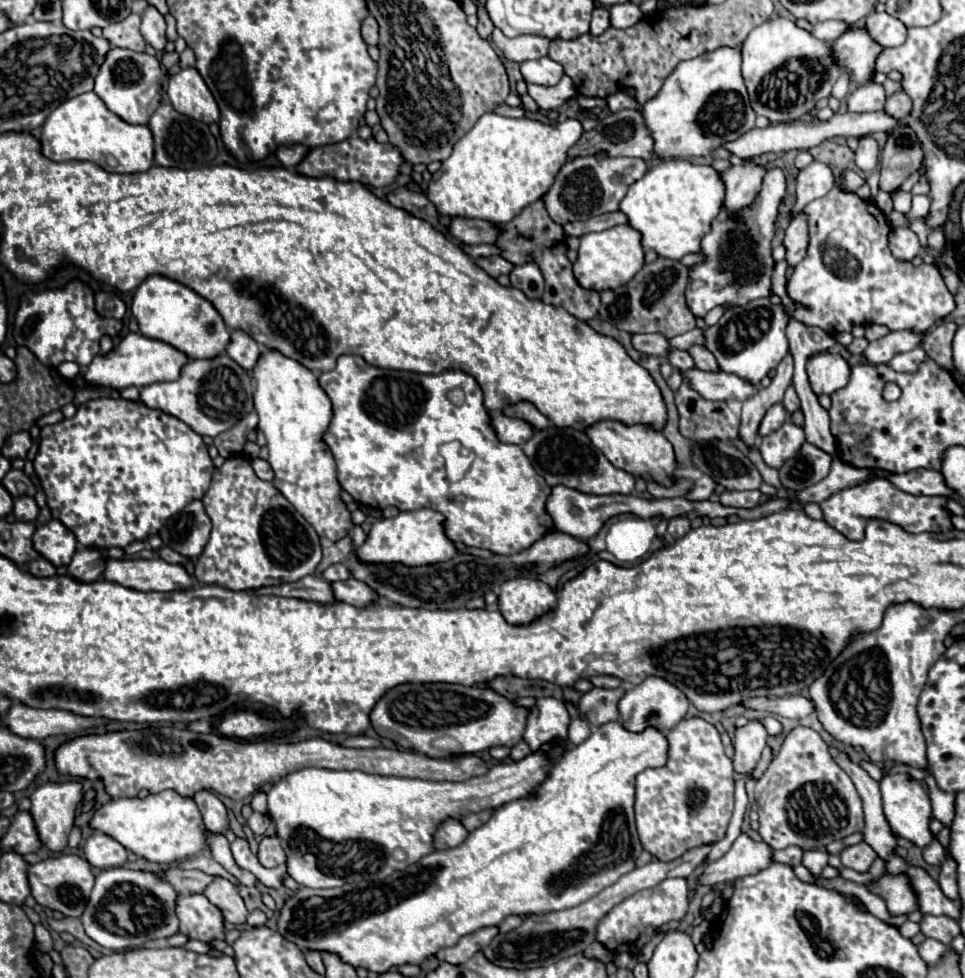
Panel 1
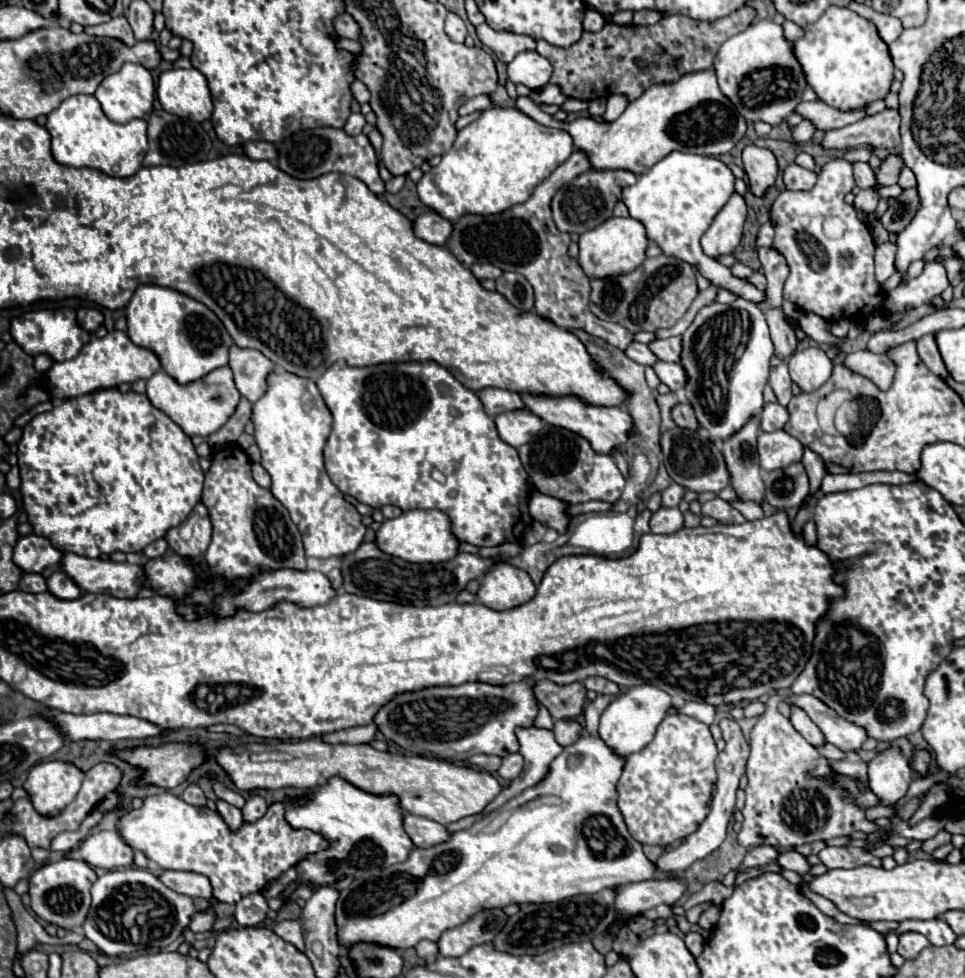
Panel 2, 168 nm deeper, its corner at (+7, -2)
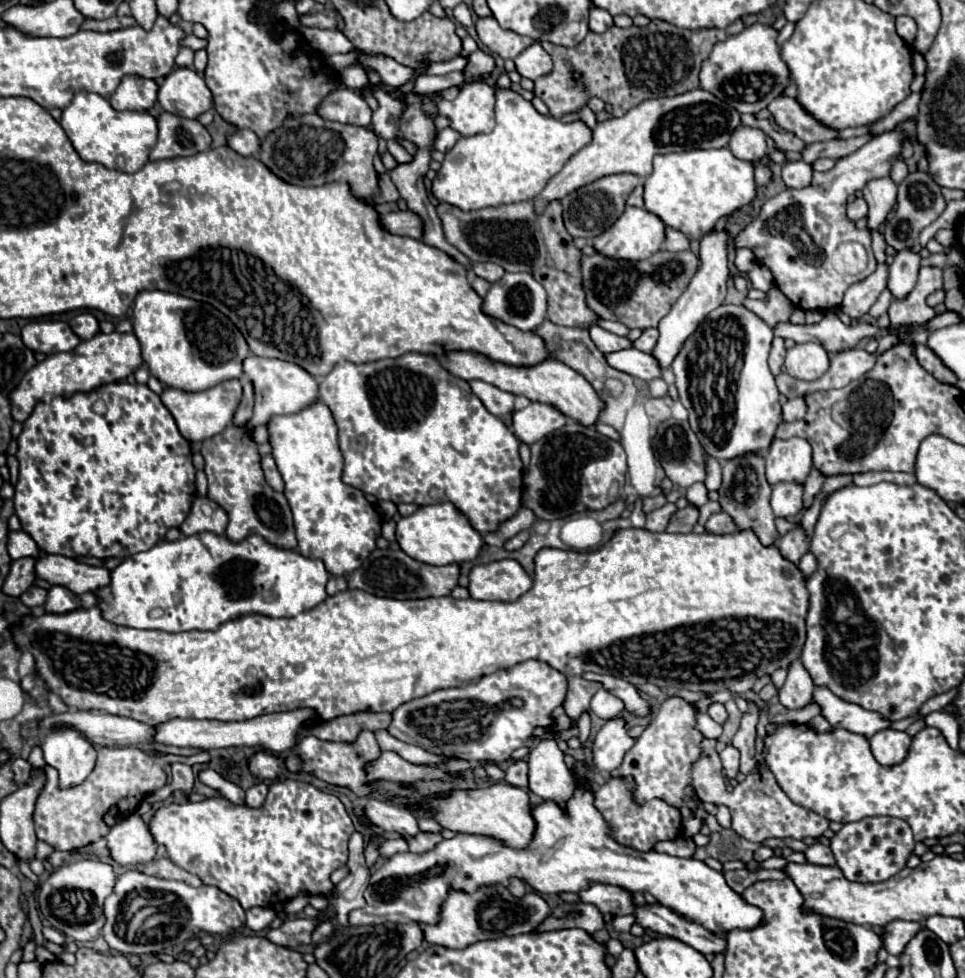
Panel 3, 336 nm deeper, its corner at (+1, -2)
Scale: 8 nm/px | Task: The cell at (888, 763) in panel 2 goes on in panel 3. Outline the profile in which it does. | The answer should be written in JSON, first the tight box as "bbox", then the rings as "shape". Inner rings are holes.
{"bbox":[869,729,911,767],"shape":[[[883,729],[883,731],[877,731],[869,741],[877,761],[891,767],[893,763],[901,763],[901,759],[905,759],[911,737],[907,735],[907,731]]]}

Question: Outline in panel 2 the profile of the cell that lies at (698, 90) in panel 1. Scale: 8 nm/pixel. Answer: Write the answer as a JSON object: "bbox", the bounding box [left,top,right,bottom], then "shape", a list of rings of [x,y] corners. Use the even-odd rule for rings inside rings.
{"bbox":[515,69,747,175],"shape":[[[703,69],[683,75],[675,83],[651,85],[639,99],[631,101],[625,113],[613,121],[601,121],[593,117],[577,117],[573,121],[560,122],[543,112],[529,97],[519,96],[515,106],[538,123],[556,129],[565,129],[575,139],[575,147],[591,155],[593,169],[627,169],[641,175],[649,171],[657,161],[671,151],[711,155],[729,153],[747,131],[747,121],[739,115],[735,105],[721,93],[717,85],[715,69]]]}

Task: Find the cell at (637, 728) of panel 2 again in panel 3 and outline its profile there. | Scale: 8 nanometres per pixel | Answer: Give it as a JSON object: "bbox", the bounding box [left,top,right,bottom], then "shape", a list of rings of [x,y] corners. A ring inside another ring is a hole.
{"bbox":[591,719,633,773],"shape":[[[609,719],[597,733],[591,749],[591,765],[599,773],[611,773],[617,769],[625,753],[633,747],[633,739],[627,735],[627,723],[623,719]]]}

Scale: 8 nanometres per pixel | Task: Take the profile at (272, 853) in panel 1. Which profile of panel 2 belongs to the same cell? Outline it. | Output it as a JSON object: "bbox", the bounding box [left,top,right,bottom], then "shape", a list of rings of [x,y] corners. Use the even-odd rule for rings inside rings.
{"bbox":[117,791,327,903],"shape":[[[165,791],[165,793],[159,793],[159,795],[147,797],[143,801],[141,809],[131,809],[125,815],[121,815],[119,821],[117,821],[117,831],[131,849],[143,851],[145,857],[155,861],[161,869],[201,873],[201,875],[209,877],[217,901],[237,903],[245,895],[261,891],[267,885],[267,881],[277,877],[281,871],[293,867],[299,859],[303,859],[303,855],[315,853],[319,849],[327,847],[327,843],[321,835],[315,835],[311,831],[291,829],[289,823],[285,821],[285,817],[283,817],[283,813],[285,813],[283,803],[275,803],[267,809],[263,819],[259,819],[257,823],[243,823],[243,827],[237,833],[231,833],[229,827],[223,823],[219,813],[215,813],[207,807],[187,805],[181,797],[175,797],[175,795]]]}

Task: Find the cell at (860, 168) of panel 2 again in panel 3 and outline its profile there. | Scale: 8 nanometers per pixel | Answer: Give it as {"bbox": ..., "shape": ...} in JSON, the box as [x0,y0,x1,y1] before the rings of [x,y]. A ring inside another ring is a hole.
{"bbox":[863,177,897,231],"shape":[[[885,177],[885,179],[873,179],[863,189],[863,199],[867,201],[867,229],[875,231],[887,217],[887,213],[893,209],[897,199],[897,185]]]}

